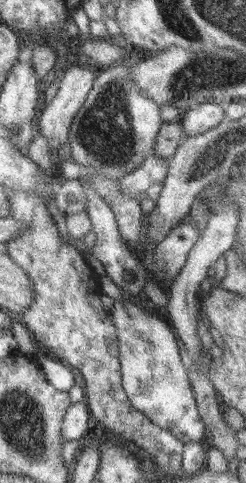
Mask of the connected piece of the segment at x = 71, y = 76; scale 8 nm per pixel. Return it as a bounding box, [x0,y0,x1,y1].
[38,65,95,158]

